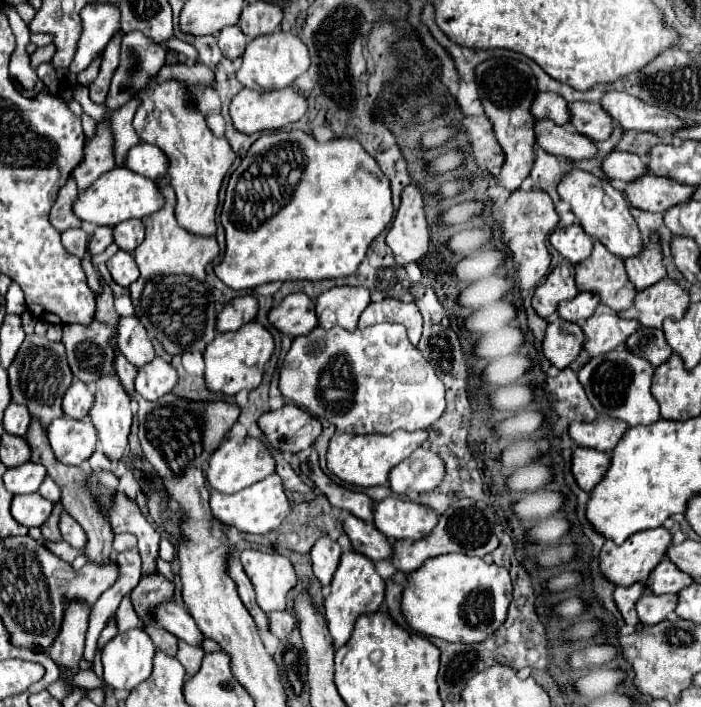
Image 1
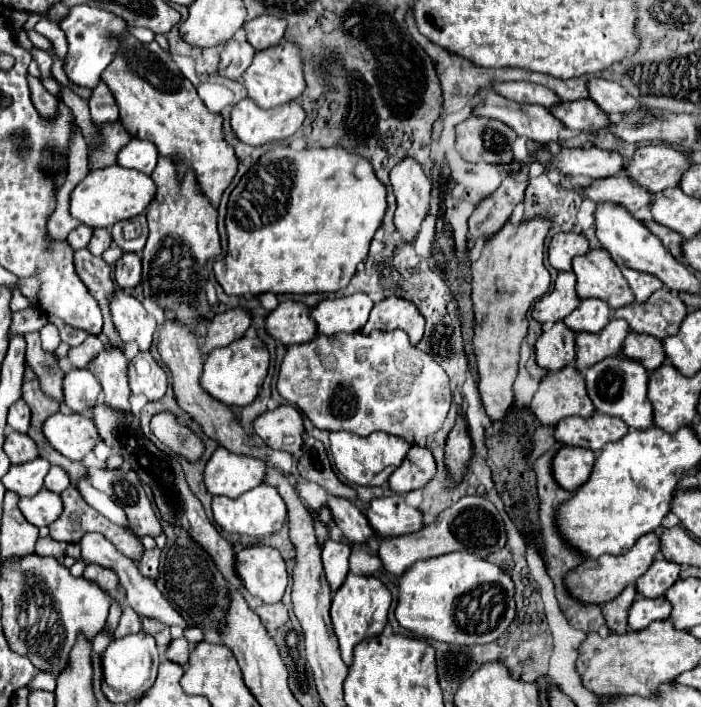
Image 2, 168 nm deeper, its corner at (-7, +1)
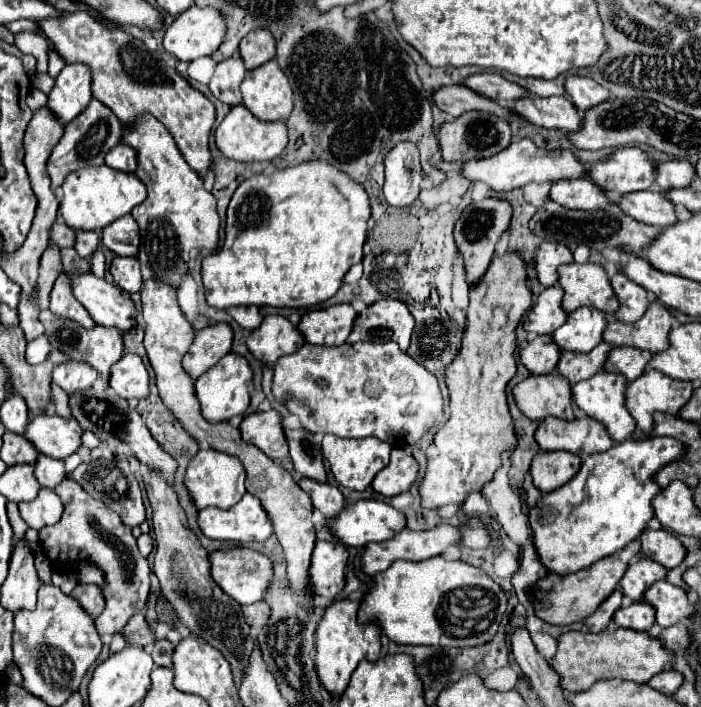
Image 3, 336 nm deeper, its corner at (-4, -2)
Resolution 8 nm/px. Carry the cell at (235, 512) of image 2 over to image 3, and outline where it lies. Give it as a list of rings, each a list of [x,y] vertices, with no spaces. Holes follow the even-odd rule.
[[[245,493],[231,509],[207,507],[199,511],[199,527],[209,539],[219,541],[265,541],[273,535],[273,521],[269,519],[261,501]]]

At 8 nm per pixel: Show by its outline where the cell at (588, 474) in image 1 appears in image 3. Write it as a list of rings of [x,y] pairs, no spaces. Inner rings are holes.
[[[545,451],[537,453],[531,463],[533,483],[541,493],[563,487],[581,469],[581,457],[569,451]]]

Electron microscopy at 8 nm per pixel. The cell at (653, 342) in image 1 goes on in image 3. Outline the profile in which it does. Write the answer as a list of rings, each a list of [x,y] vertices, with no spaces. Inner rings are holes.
[[[613,347],[609,351],[605,369],[615,371],[615,373],[623,373],[631,381],[631,379],[637,379],[639,375],[643,375],[649,359],[651,359],[649,351],[633,349],[633,347]],[[609,361],[611,361],[613,369],[609,369]]]

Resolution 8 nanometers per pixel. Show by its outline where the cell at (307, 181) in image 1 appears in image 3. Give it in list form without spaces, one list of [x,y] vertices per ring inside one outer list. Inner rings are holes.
[[[325,159],[245,179],[227,207],[227,237],[221,251],[203,259],[207,303],[217,309],[237,305],[299,309],[331,299],[347,271],[363,259],[369,217],[369,197],[361,183]]]

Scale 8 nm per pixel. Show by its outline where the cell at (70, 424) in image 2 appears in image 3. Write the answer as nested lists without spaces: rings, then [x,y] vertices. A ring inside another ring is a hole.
[[[39,415],[29,421],[25,437],[39,453],[53,459],[67,459],[81,447],[83,429],[75,417],[63,419],[59,415]]]

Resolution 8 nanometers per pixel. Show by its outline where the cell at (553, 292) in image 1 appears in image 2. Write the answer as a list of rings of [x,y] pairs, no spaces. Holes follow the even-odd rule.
[[[560,272],[552,290],[534,304],[532,318],[538,320],[540,324],[554,324],[564,320],[580,304],[574,286],[576,286],[574,272]]]

